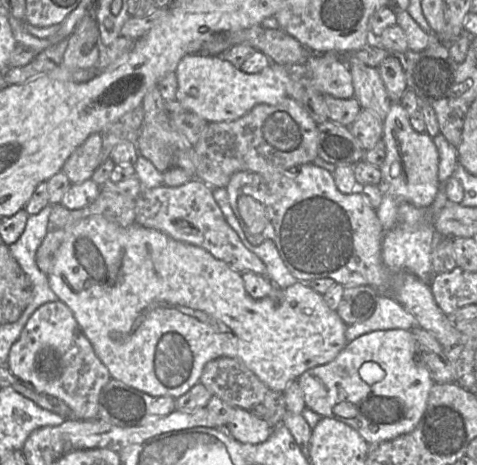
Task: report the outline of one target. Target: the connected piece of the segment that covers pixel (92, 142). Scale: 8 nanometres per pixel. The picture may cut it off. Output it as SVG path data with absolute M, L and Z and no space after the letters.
M100 133L91 134L66 160L60 172L64 173L71 184L91 179L100 165L102 137Z

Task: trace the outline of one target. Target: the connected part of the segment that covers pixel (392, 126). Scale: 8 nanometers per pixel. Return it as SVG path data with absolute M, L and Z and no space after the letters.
M392 102L383 120L382 140L385 143L386 156L380 171L383 183L393 196L418 208L427 208L432 205L441 184L438 179L439 153L433 137L426 132L415 131L409 117L400 103Z

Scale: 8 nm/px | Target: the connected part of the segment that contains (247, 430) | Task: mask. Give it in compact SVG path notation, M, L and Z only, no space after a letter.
M232 407L225 429L234 439L244 444L262 443L269 438L273 430L265 419L238 407Z

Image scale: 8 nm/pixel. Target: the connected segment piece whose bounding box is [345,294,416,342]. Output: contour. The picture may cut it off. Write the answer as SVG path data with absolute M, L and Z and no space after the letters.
M381 295L377 306L366 320L348 326L345 336L348 342L367 333L379 330L413 330L416 326L414 316L400 304L393 295Z

